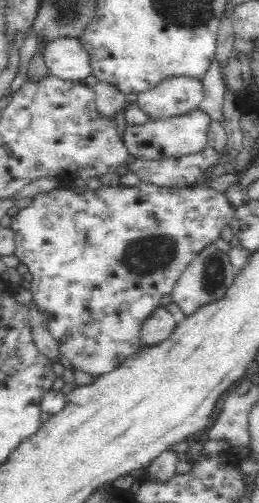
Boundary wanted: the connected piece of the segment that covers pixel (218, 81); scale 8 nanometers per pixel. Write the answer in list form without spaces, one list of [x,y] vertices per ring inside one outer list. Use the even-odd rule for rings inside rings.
[[[215,58],[207,72],[203,74],[202,83],[204,86],[204,99],[198,104],[197,109],[205,111],[210,116],[210,120],[222,122],[223,94],[225,85],[223,84],[222,66]]]

